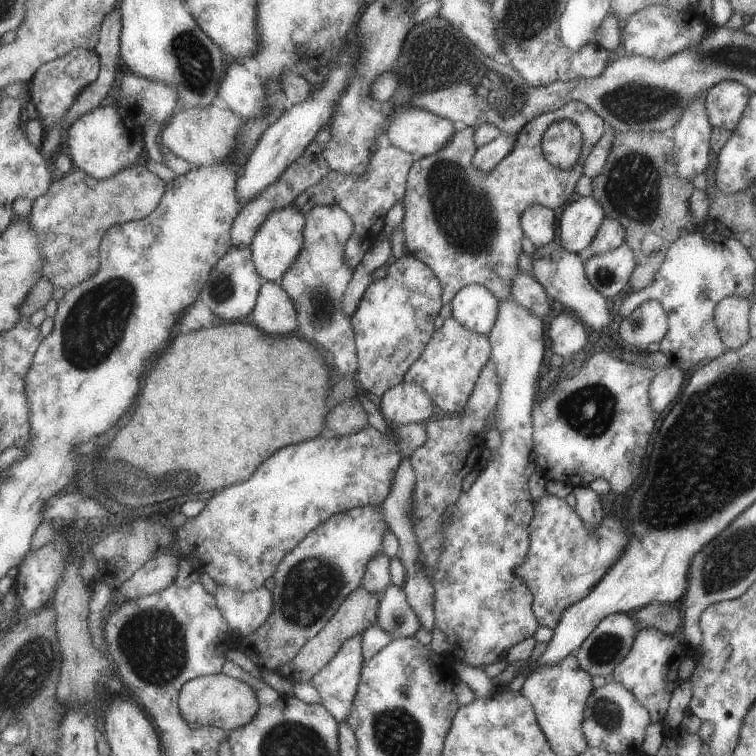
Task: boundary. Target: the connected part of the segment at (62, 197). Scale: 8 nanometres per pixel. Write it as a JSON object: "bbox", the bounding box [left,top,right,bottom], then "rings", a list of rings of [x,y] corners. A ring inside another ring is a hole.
{"bbox":[29,162,165,292],"rings":[[[144,162],[124,168],[106,179],[98,179],[79,168],[73,169],[68,175],[55,175],[51,188],[33,202],[29,214],[44,248],[44,276],[49,277],[55,286],[60,286],[65,292],[73,290],[87,279],[92,279],[101,268],[100,244],[105,233],[113,225],[147,218],[157,210],[165,193],[165,180],[147,170]]]}

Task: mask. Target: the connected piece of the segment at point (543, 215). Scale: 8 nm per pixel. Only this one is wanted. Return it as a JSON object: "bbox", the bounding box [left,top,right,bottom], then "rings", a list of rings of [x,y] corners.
{"bbox":[521,204,555,247],"rings":[[[532,204],[523,210],[521,228],[535,247],[543,246],[555,238],[553,209],[545,205]]]}

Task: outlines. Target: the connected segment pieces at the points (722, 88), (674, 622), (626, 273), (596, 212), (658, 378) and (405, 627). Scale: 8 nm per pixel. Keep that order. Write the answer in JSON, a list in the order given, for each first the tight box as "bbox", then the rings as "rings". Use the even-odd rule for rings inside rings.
[{"bbox":[703,80,751,132],"rings":[[[732,80],[710,86],[703,98],[705,114],[712,128],[733,132],[751,93],[748,88]]]},{"bbox":[632,604,681,637],"rings":[[[649,604],[632,613],[640,628],[655,628],[663,634],[680,637],[681,614],[673,604]]]},{"bbox":[584,243,634,301],"rings":[[[627,243],[597,253],[584,261],[584,273],[591,286],[608,301],[628,286],[634,267],[634,252]]]},{"bbox":[557,195,605,254],"rings":[[[591,195],[569,202],[561,212],[557,242],[579,254],[591,244],[605,217],[601,205]]]},{"bbox":[648,363,683,412],"rings":[[[670,363],[665,368],[660,368],[648,386],[651,408],[655,412],[665,410],[679,396],[681,382],[683,371],[677,365]]]},{"bbox":[377,585,421,639],"rings":[[[392,585],[382,595],[377,625],[391,632],[393,639],[414,637],[421,630],[421,620],[409,604],[403,587]]]}]

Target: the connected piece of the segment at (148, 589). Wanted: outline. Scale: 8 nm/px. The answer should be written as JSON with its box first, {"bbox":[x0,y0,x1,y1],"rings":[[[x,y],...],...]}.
{"bbox":[118,554,178,600],"rings":[[[159,554],[144,564],[127,582],[118,587],[121,600],[139,600],[164,591],[178,575],[178,556]]]}

